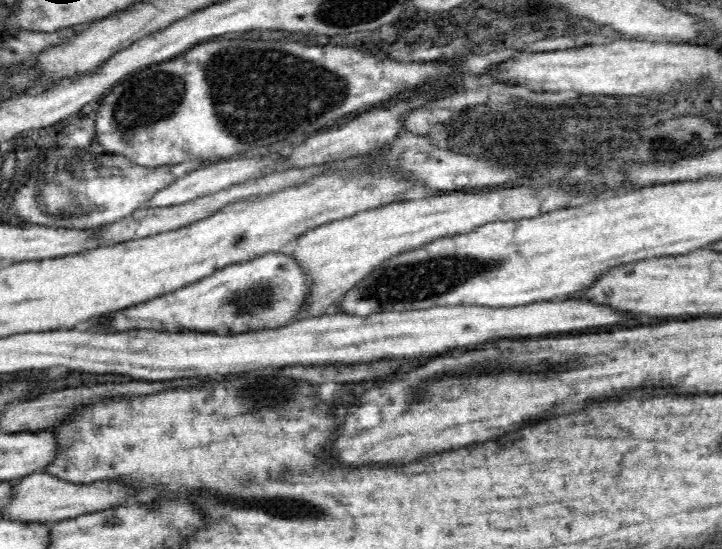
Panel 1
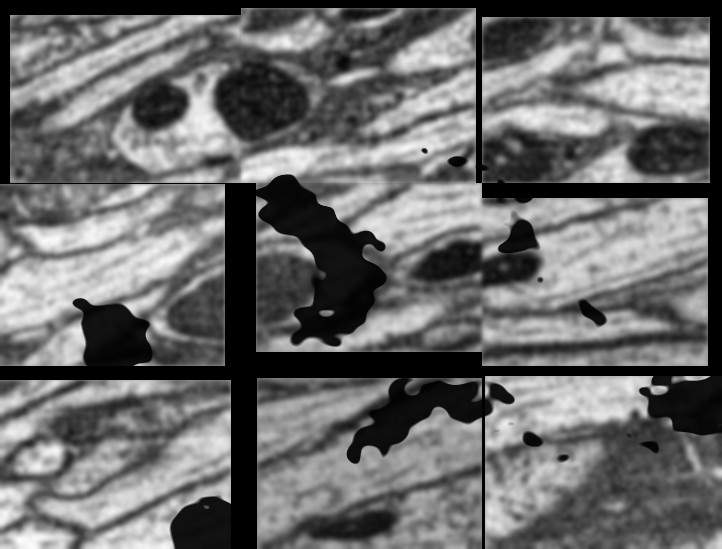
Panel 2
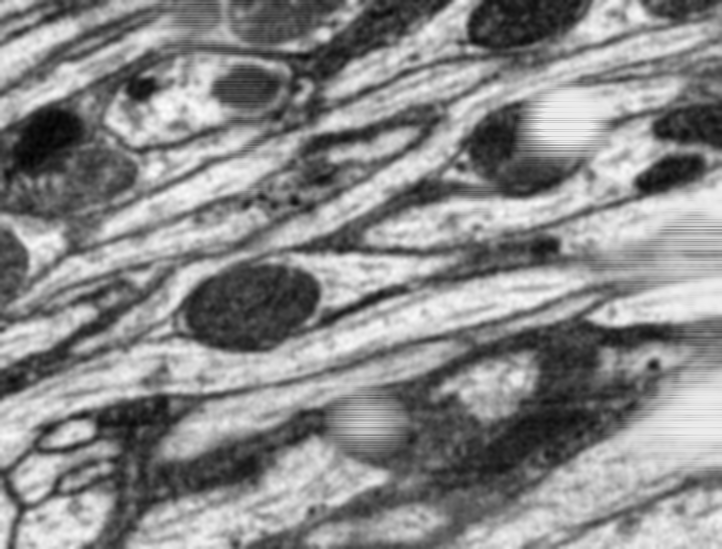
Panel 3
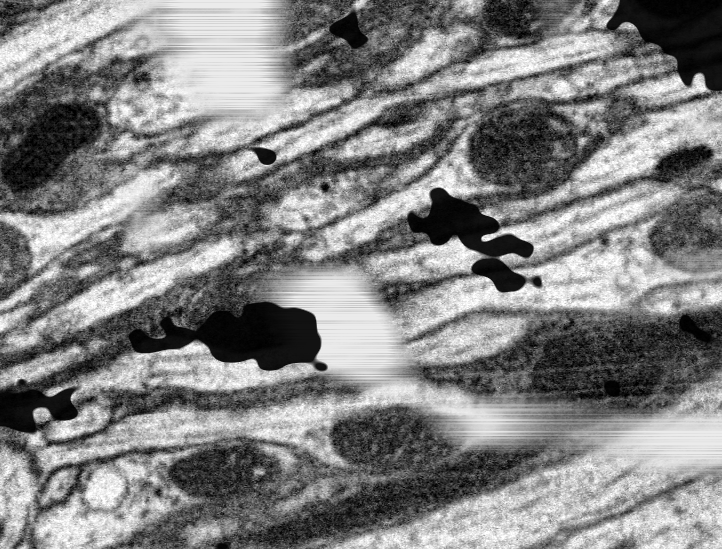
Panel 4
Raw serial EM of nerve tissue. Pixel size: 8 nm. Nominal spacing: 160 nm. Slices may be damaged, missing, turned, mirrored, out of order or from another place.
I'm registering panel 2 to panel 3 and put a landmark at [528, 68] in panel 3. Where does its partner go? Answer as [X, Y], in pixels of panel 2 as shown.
[515, 85]

